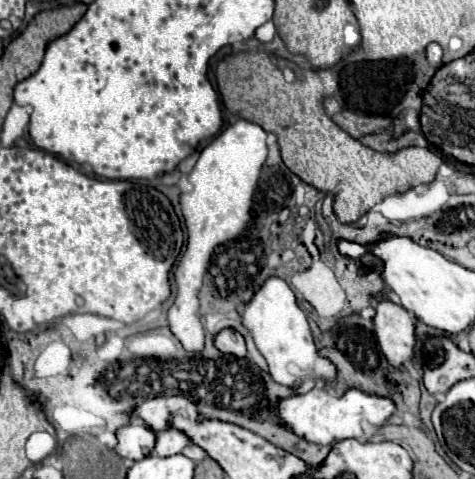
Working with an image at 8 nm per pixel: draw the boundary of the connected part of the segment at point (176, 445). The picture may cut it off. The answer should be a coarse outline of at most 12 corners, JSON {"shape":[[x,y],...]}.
{"shape":[[181,430],[157,432],[157,456],[179,454],[189,442]]}

